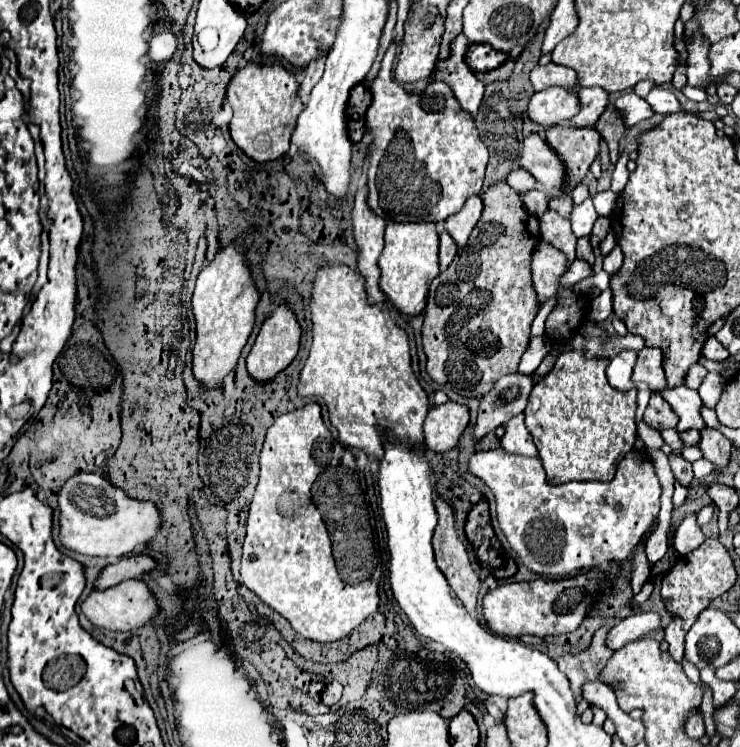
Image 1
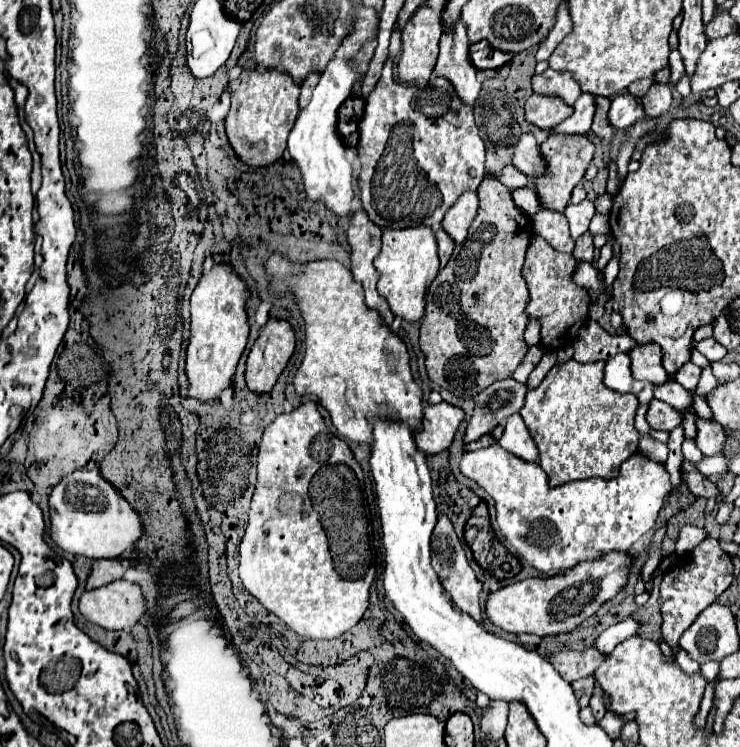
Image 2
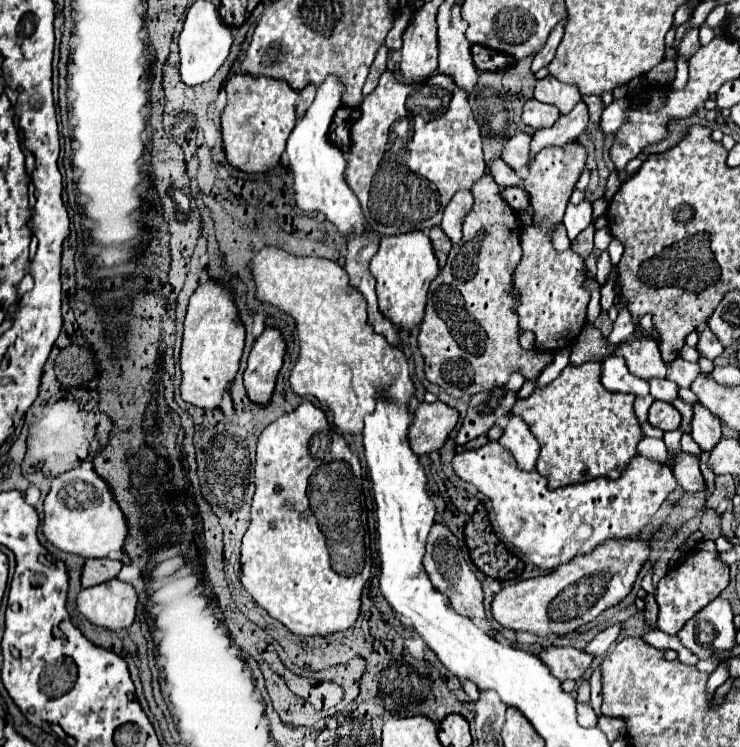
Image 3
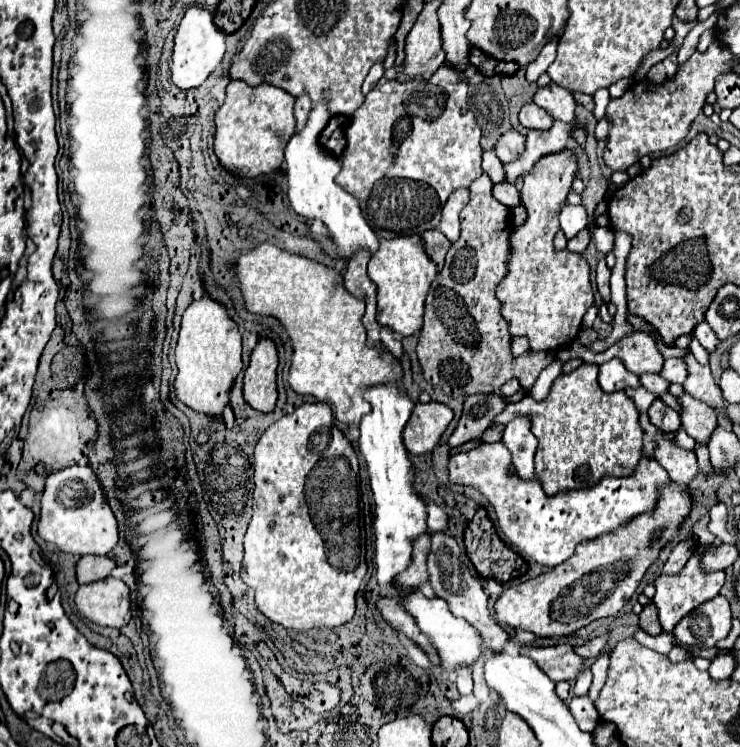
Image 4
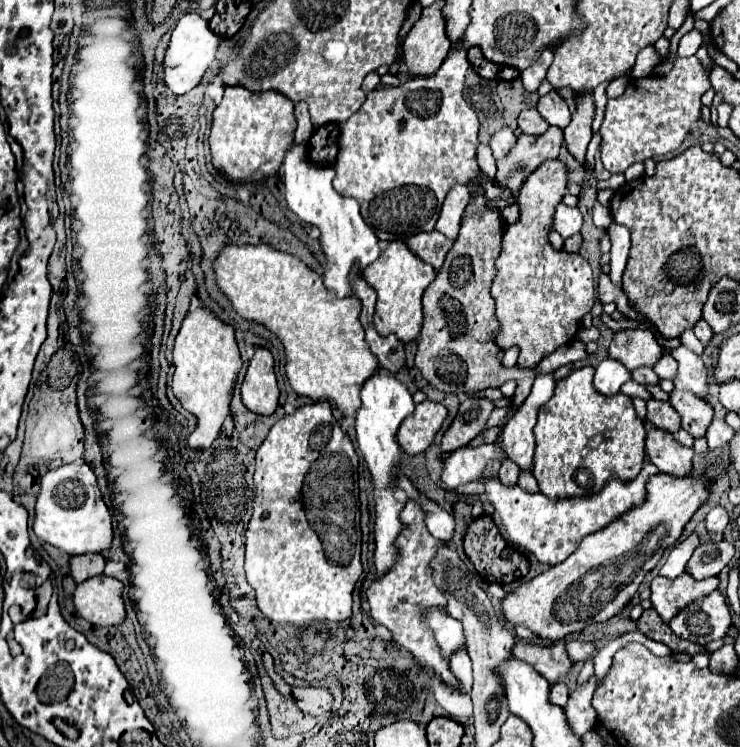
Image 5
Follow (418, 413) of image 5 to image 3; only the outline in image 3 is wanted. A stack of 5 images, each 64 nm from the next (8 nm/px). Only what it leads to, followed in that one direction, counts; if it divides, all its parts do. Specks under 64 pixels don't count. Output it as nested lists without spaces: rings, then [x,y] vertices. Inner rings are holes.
[[[438,400],[434,404],[418,404],[414,410],[414,420],[408,428],[408,442],[412,452],[422,456],[440,450],[456,422],[458,412]]]

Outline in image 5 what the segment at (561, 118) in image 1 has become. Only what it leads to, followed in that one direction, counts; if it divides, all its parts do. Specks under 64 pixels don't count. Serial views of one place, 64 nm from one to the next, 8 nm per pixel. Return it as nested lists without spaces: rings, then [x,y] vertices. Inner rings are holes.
[[[526,108],[518,116],[518,126],[524,134],[534,134],[534,136],[540,136],[548,130],[548,124],[544,122],[544,118],[538,114],[536,108]]]

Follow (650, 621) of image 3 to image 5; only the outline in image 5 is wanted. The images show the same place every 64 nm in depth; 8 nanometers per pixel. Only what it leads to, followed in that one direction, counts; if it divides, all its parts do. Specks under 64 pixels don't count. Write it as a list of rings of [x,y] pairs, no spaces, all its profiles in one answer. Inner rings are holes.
[[[654,608],[646,610],[640,616],[640,620],[636,622],[636,626],[644,636],[648,636],[656,642],[664,642],[672,652],[682,652],[688,656],[696,656],[698,652],[706,652],[700,644],[692,644],[688,640],[680,640],[678,636],[674,636],[674,632],[668,628],[668,624],[664,624],[664,620],[660,620],[660,614]]]

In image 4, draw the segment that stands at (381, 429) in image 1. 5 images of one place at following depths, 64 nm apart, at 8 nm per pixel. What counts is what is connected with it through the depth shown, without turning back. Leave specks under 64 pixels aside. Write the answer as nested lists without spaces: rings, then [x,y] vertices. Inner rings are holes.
[[[264,242],[248,254],[232,260],[232,272],[242,292],[244,308],[252,314],[272,316],[286,330],[292,342],[292,364],[288,384],[298,394],[328,402],[340,424],[360,424],[360,416],[370,412],[364,400],[366,388],[378,382],[398,382],[400,362],[388,352],[378,352],[366,344],[366,328],[360,324],[364,300],[336,286],[336,270],[280,250]]]

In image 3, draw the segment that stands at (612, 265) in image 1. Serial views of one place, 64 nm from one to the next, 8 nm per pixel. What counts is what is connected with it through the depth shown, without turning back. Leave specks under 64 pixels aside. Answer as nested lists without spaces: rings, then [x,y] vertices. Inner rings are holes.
[[[617,266],[612,267],[612,272],[610,274],[610,278],[604,284],[604,286],[601,287],[600,293],[601,293],[601,300],[600,300],[600,306],[602,311],[608,311],[608,309],[613,305],[614,303],[614,278],[616,278],[617,273]]]

